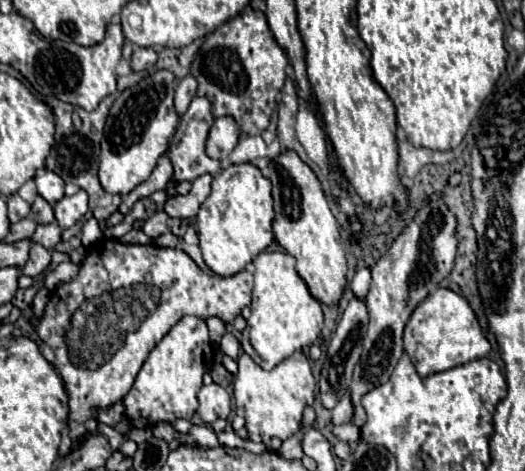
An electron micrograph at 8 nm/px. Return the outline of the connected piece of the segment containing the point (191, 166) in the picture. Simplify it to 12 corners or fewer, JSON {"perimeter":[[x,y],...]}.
{"perimeter":[[195,97],[169,145],[173,181],[217,173],[205,153],[211,103]]}

